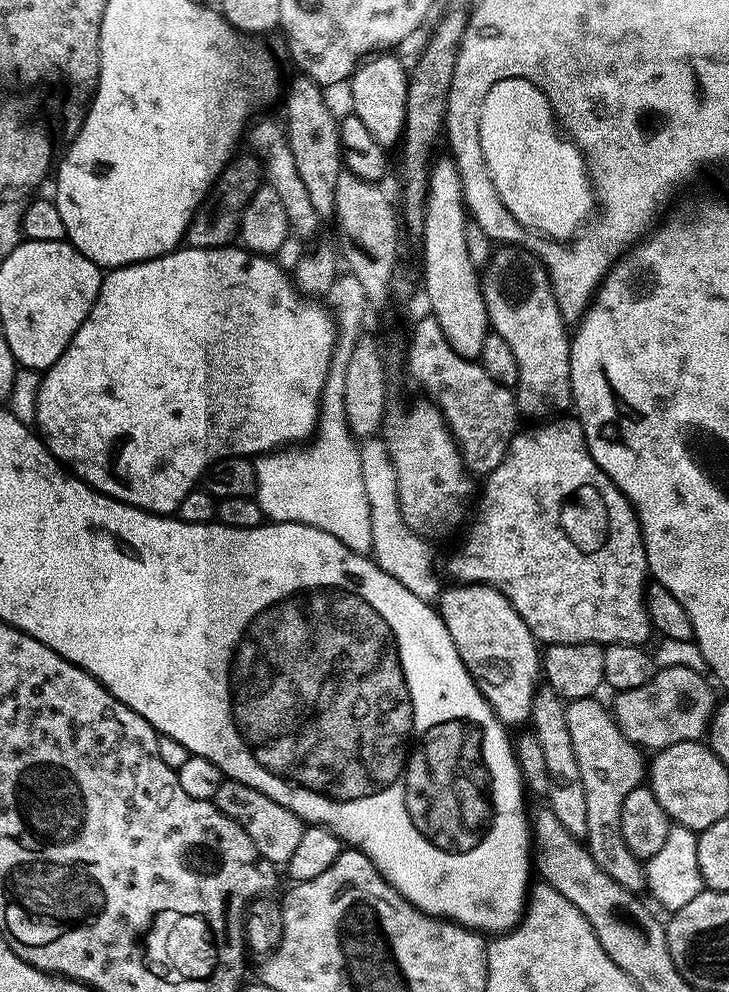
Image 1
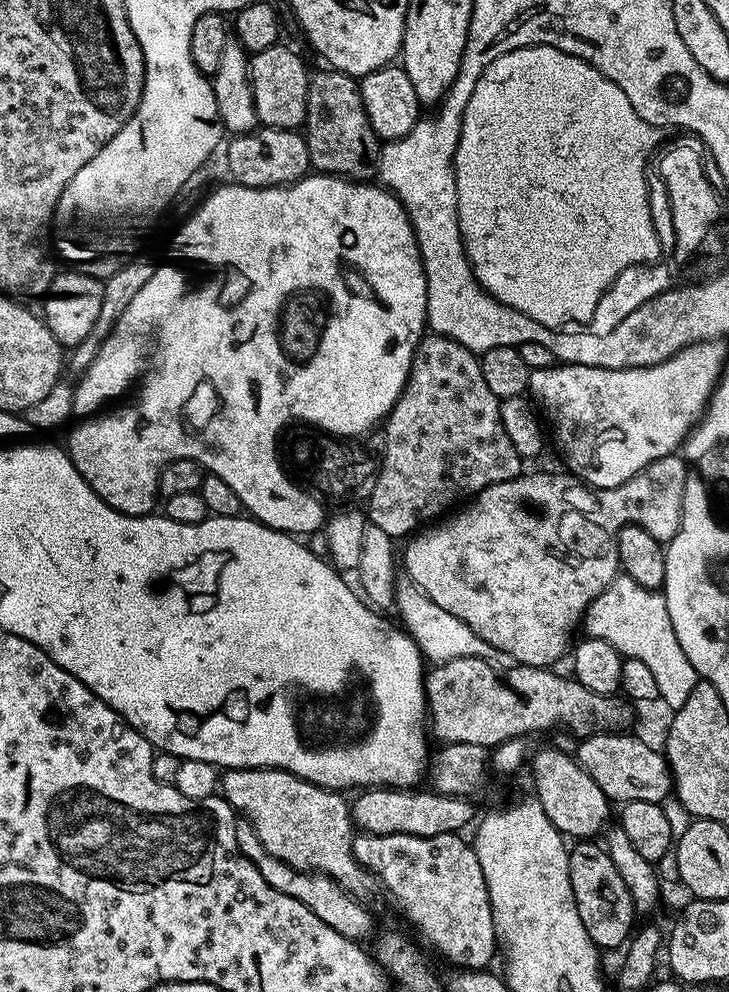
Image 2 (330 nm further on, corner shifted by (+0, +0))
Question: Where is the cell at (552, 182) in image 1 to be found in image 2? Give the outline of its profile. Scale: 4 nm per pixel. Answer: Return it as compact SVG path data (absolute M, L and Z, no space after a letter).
M529 44L527 48L515 48L506 54L502 54L498 58L494 58L494 62L490 62L490 66L486 66L482 78L478 78L478 86L474 86L474 94L470 94L470 102L466 105L466 114L462 118L462 134L460 135L458 146L456 147L456 154L452 158L452 166L456 169L456 193L458 194L458 226L460 227L460 237L464 243L464 249L468 255L468 260L472 264L472 273L476 275L476 280L480 283L481 288L483 288L492 299L498 301L499 304L505 304L514 310L518 310L522 314L526 314L526 318L534 318L534 322L542 322L542 326L546 326L547 328L560 330L565 326L587 325L594 314L594 310L598 306L599 299L602 298L602 294L605 294L607 288L618 278L618 274L622 273L622 270L625 270L628 266L651 264L661 259L660 236L656 233L655 222L652 221L652 204L648 201L648 176L644 173L644 167L646 167L647 164L649 167L650 157L657 151L658 145L661 143L661 141L659 142L660 136L662 136L661 129L657 128L655 124L646 122L636 113L634 106L630 106L630 98L626 98L626 94L622 94L622 90L619 86L612 84L610 78L606 78L597 68L590 66L582 58L578 58L574 54L566 54L554 46Z

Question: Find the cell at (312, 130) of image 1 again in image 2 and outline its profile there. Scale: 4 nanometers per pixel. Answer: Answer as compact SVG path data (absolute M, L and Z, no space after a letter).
M283 43L270 50L251 53L248 61L248 80L252 87L253 106L259 123L266 128L299 129L308 113L308 82L310 68L292 48Z

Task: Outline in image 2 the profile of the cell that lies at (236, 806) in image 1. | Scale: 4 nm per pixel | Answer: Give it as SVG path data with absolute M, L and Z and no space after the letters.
M240 818L236 821L236 847L247 860L254 862L258 874L262 874L262 878L266 878L266 882L270 882L270 886L278 890L278 894L290 894L290 898L298 898L298 902L302 902L302 906L318 914L318 918L322 918L322 922L326 922L330 930L338 930L338 934L357 942L364 942L371 934L372 916L364 909L367 907L361 901L355 900L328 876L321 876L315 872L299 872L297 868L286 866L278 858L274 858L274 854L270 854L266 846L262 846L249 820Z

